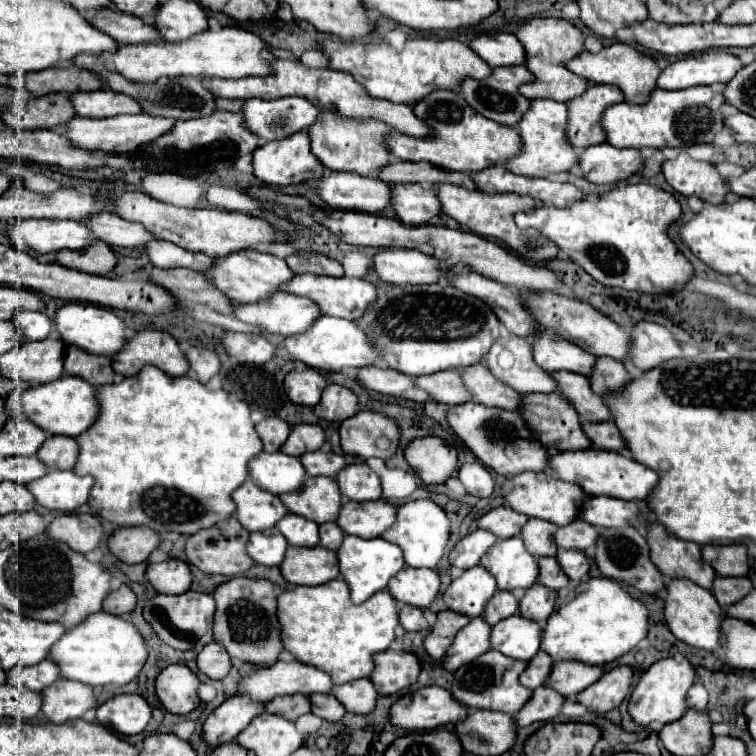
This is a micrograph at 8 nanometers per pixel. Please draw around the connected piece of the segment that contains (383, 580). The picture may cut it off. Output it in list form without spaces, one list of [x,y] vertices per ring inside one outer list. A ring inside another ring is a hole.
[[[345,536],[341,542],[341,548],[337,550],[337,560],[339,560],[339,574],[343,576],[343,580],[349,586],[353,604],[361,604],[375,592],[387,588],[389,578],[393,578],[405,566],[401,548],[397,544],[385,542],[381,538],[363,540],[357,536]]]

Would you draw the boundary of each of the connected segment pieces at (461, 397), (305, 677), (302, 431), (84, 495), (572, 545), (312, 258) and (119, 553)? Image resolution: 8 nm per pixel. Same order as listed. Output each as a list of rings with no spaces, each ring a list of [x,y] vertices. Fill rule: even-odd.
[[[443,370],[429,376],[417,376],[415,384],[429,394],[431,400],[441,404],[461,404],[469,402],[469,392],[465,392],[461,378],[455,370]]]
[[[277,660],[275,664],[271,666],[263,666],[263,668],[255,668],[251,672],[247,672],[241,680],[239,680],[239,686],[237,686],[237,692],[239,694],[247,694],[253,702],[259,702],[259,704],[265,704],[269,700],[273,700],[275,696],[281,696],[281,694],[313,694],[313,692],[331,692],[333,688],[333,682],[331,678],[313,668],[313,666],[307,666],[307,664],[301,664],[297,660],[289,660],[289,662],[281,662]]]
[[[295,424],[295,426],[291,426],[289,438],[281,446],[281,452],[289,454],[289,456],[301,456],[305,452],[319,450],[323,442],[325,442],[325,434],[319,426]]]
[[[49,472],[39,480],[27,484],[35,502],[43,508],[57,512],[75,512],[87,504],[89,490],[93,486],[91,476],[77,476],[75,472]]]
[[[577,518],[567,526],[559,526],[555,532],[555,544],[559,548],[567,548],[567,550],[585,550],[589,546],[595,546],[597,540],[597,530],[591,524],[585,524],[585,520]]]
[[[295,252],[287,256],[285,262],[295,274],[311,272],[323,276],[343,276],[343,266],[337,260],[331,260],[319,252]]]
[[[117,528],[109,536],[111,554],[125,564],[145,562],[147,556],[159,546],[159,536],[151,528]]]

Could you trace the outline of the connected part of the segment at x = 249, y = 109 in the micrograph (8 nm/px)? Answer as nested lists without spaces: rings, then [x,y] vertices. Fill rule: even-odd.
[[[295,96],[279,100],[251,98],[243,106],[245,124],[263,140],[281,140],[315,124],[319,108]]]

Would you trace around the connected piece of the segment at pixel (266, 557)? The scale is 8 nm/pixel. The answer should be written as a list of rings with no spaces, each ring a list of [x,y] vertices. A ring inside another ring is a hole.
[[[269,528],[265,532],[251,532],[247,542],[247,554],[263,566],[279,566],[287,550],[287,540],[277,532],[277,528]]]

